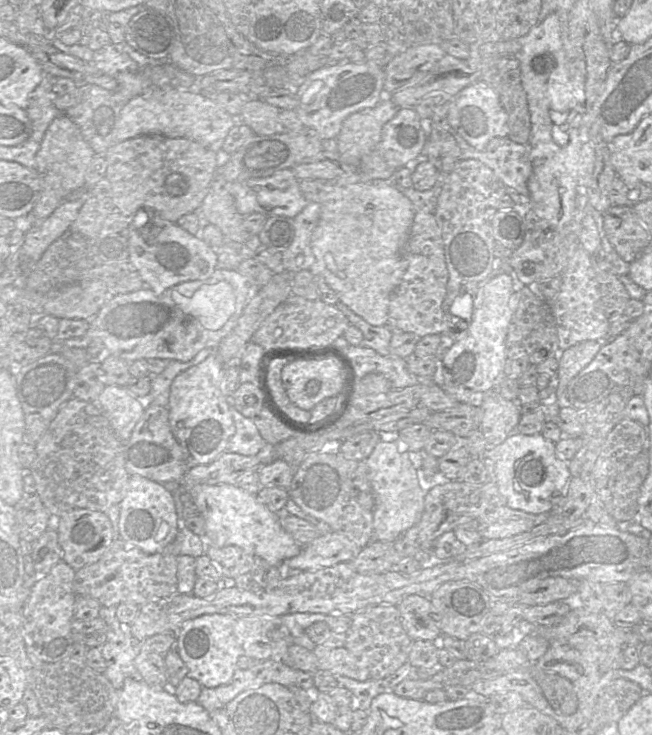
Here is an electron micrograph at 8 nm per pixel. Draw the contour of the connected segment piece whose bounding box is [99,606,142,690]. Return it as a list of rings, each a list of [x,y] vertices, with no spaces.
[[[102,606],[99,612],[107,624],[107,637],[100,646],[106,669],[103,675],[116,690],[122,688],[126,678],[141,680],[141,674],[134,665],[139,651],[139,642],[132,636],[130,624],[121,623],[116,616],[115,606]]]

